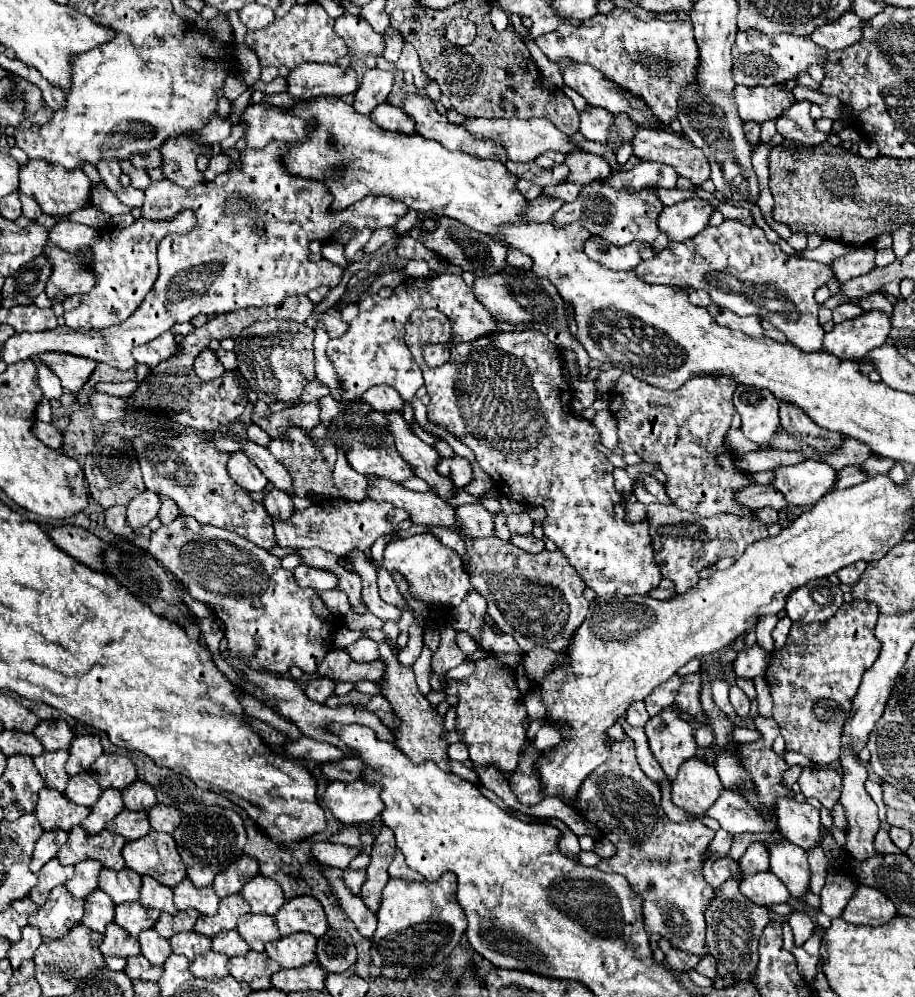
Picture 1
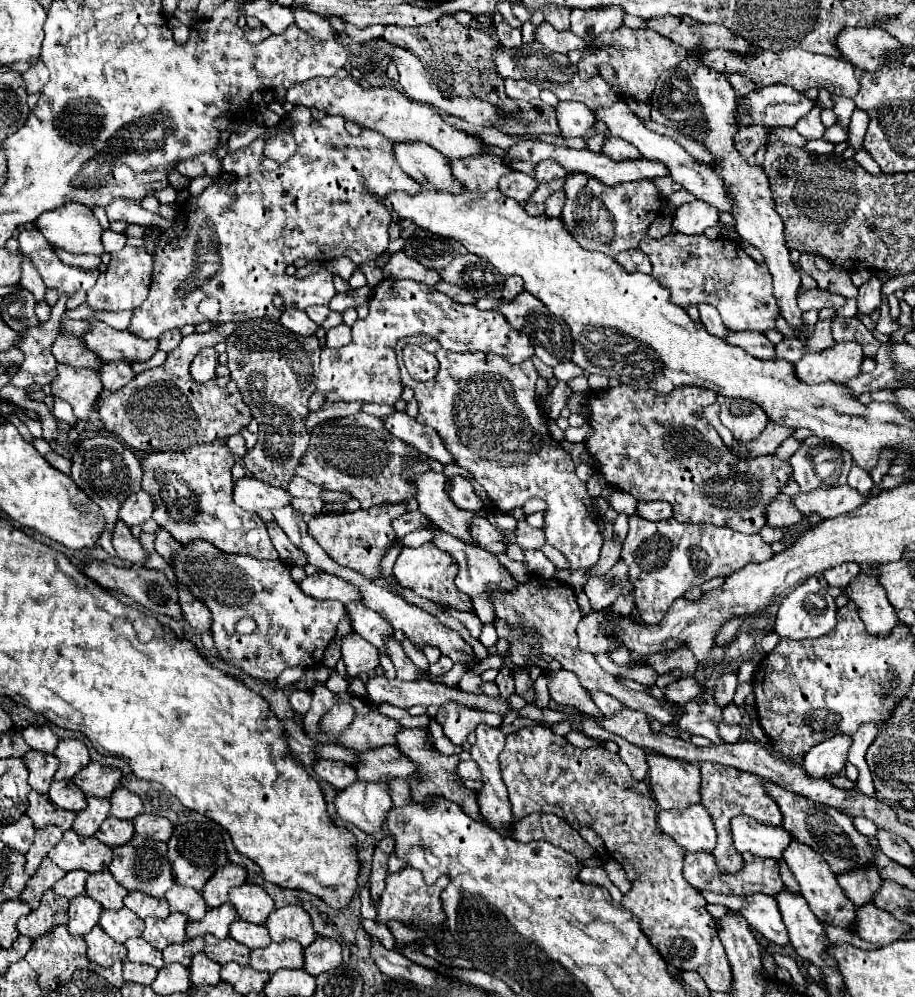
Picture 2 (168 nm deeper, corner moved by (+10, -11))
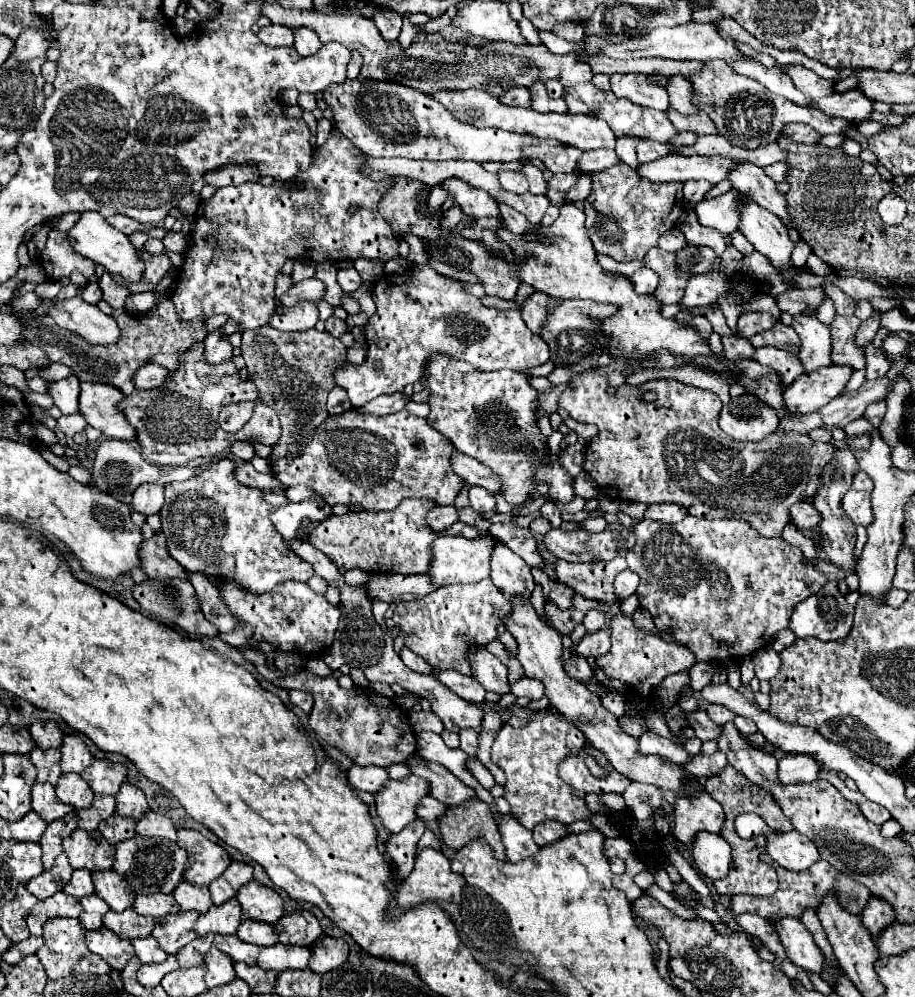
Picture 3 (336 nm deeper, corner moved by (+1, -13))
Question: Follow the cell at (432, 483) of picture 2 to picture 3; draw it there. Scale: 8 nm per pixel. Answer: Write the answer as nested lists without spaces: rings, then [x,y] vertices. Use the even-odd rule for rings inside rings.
[[[495,542],[491,552],[491,580],[499,590],[503,590],[505,596],[513,596],[513,594],[531,596],[531,590],[535,586],[527,562],[515,556],[515,552],[511,552],[501,542]]]

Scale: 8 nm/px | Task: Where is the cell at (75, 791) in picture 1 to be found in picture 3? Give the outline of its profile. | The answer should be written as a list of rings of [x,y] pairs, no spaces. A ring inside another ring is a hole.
[[[63,774],[59,778],[59,800],[81,810],[91,806],[93,802],[93,792],[89,784],[79,776],[79,774]]]

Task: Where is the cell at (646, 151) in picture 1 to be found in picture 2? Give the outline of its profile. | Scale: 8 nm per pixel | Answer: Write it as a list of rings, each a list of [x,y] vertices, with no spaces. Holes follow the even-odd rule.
[[[608,138],[602,144],[600,154],[606,154],[612,160],[634,160],[640,156],[640,152],[630,142],[626,142],[622,138]]]

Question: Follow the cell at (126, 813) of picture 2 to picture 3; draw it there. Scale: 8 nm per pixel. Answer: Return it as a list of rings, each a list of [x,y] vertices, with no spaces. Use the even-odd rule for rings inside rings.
[[[125,782],[121,786],[121,790],[119,790],[119,794],[115,798],[117,798],[117,810],[115,812],[119,816],[127,816],[127,818],[139,820],[149,810],[145,794],[137,786],[133,786],[129,782]]]

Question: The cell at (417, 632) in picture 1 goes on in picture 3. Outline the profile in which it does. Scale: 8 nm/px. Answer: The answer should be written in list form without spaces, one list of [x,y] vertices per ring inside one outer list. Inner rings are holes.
[[[461,730],[461,732],[459,732],[459,738],[461,738],[461,746],[459,746],[459,748],[461,748],[467,756],[475,756],[475,754],[477,754],[477,748],[479,748],[475,730]]]

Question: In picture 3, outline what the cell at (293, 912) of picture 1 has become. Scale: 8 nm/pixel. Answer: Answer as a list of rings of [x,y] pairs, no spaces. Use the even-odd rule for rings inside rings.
[[[307,910],[281,916],[275,922],[275,930],[279,934],[279,942],[297,946],[311,946],[323,934],[317,918]]]

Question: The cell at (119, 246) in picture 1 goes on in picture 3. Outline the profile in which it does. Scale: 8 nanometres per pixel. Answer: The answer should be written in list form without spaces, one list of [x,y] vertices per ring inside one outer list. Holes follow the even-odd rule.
[[[141,250],[139,258],[143,258],[145,264],[145,272],[143,272],[143,282],[149,284],[159,284],[159,280],[163,278],[163,274],[169,270],[169,258],[165,254],[151,254]]]

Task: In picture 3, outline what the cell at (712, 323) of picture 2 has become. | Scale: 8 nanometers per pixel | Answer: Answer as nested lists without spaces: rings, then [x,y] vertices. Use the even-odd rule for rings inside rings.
[[[721,336],[721,342],[723,342],[723,354],[727,358],[753,358],[753,352],[755,348],[751,346],[749,340],[745,338],[739,338],[739,336]]]

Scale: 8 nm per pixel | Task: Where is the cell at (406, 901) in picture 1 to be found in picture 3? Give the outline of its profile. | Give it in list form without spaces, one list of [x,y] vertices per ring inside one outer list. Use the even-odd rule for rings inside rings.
[[[423,848],[415,858],[415,868],[411,874],[399,884],[399,890],[395,892],[395,900],[399,908],[413,908],[429,900],[443,900],[443,902],[461,902],[461,890],[463,890],[463,876],[455,874],[449,866],[449,860],[443,852],[437,852],[433,848]]]

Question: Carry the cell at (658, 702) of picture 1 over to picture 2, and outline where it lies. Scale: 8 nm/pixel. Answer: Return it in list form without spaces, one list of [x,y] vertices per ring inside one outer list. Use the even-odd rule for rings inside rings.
[[[682,676],[680,680],[676,680],[674,684],[670,684],[664,692],[664,696],[670,700],[670,702],[676,702],[680,706],[688,704],[690,700],[694,700],[700,692],[702,692],[702,684],[698,680],[694,680],[694,676]]]

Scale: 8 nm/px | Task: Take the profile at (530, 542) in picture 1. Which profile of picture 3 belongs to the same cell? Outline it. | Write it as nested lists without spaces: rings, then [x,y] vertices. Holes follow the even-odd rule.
[[[615,556],[607,564],[573,564],[573,562],[555,562],[555,578],[573,590],[577,590],[581,596],[599,600],[599,602],[617,602],[617,596],[613,592],[613,580],[615,574],[625,570],[625,556]]]

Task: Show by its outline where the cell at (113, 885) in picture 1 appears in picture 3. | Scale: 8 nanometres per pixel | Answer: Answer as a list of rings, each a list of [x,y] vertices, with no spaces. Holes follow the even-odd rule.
[[[115,870],[95,872],[93,882],[95,882],[95,894],[103,898],[113,912],[123,912],[133,906],[135,892],[125,882],[125,878],[119,876]]]

